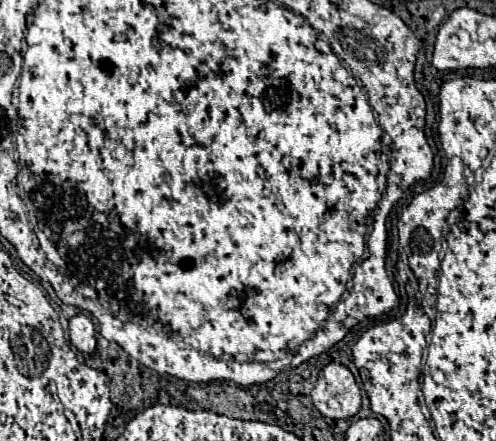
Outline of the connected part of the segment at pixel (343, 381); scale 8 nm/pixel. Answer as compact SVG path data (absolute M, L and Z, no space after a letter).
M329 363L321 369L311 399L315 409L329 419L351 419L361 407L359 385L341 363Z

